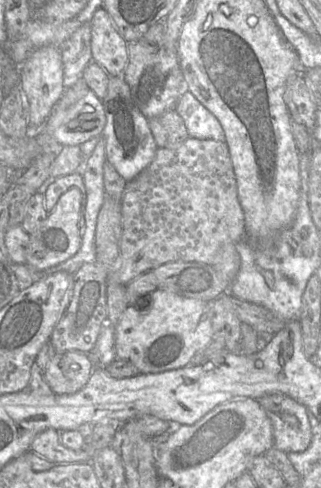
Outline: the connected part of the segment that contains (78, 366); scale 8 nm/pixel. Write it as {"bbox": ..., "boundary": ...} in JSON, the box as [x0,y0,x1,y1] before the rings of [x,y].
{"bbox":[44,351,94,395],"boundary":[[[80,351],[56,353],[44,371],[44,379],[53,394],[70,395],[86,385],[94,368],[91,354]]]}

